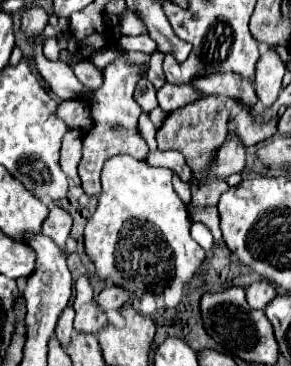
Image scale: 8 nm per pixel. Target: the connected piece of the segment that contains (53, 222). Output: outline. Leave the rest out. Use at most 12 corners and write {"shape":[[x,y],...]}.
{"shape":[[49,204],[49,216],[41,234],[51,238],[67,254],[65,240],[71,216],[57,204]]}

